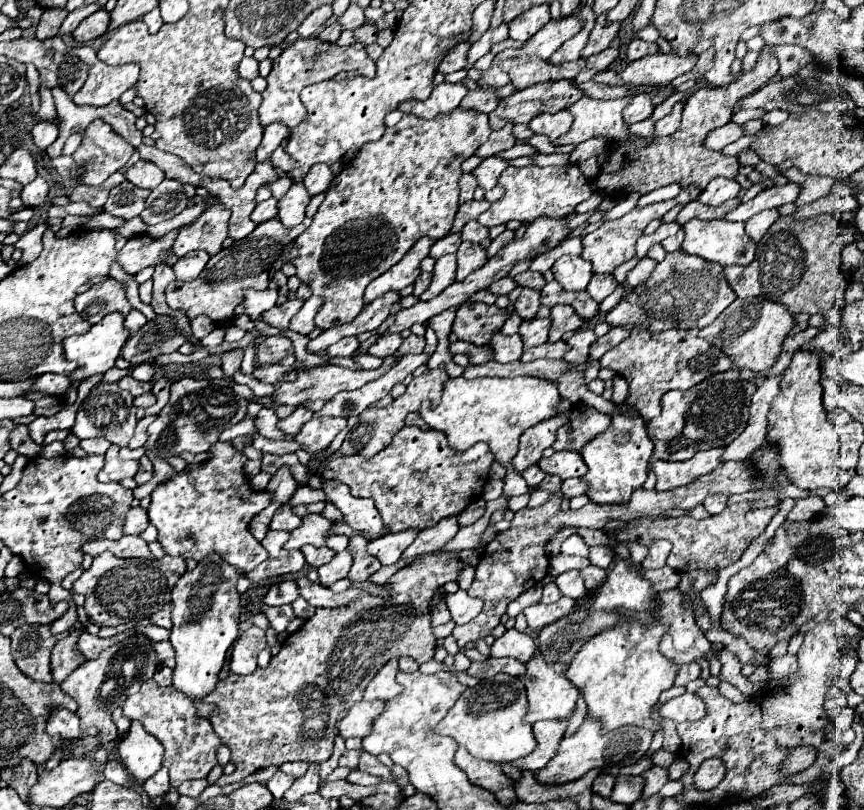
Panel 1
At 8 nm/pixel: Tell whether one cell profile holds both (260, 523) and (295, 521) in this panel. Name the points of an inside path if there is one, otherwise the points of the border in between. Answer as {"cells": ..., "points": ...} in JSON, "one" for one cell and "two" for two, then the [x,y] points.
{"cells":"two","points":[[270,528],[269,525],[271,524],[272,518],[275,516],[275,511],[277,511],[277,509],[279,509],[279,507],[282,506]]}

